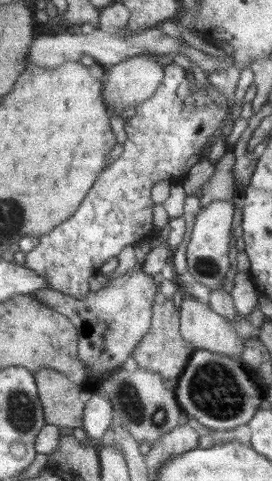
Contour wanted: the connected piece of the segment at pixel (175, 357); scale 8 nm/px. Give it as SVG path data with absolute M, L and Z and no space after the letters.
M160 290L153 307L153 325L132 354L135 362L138 366L147 368L152 372L159 372L162 375L164 384L174 391L196 349L191 342L188 342L182 336L181 311L178 311L178 308L174 306L171 297L166 296Z

